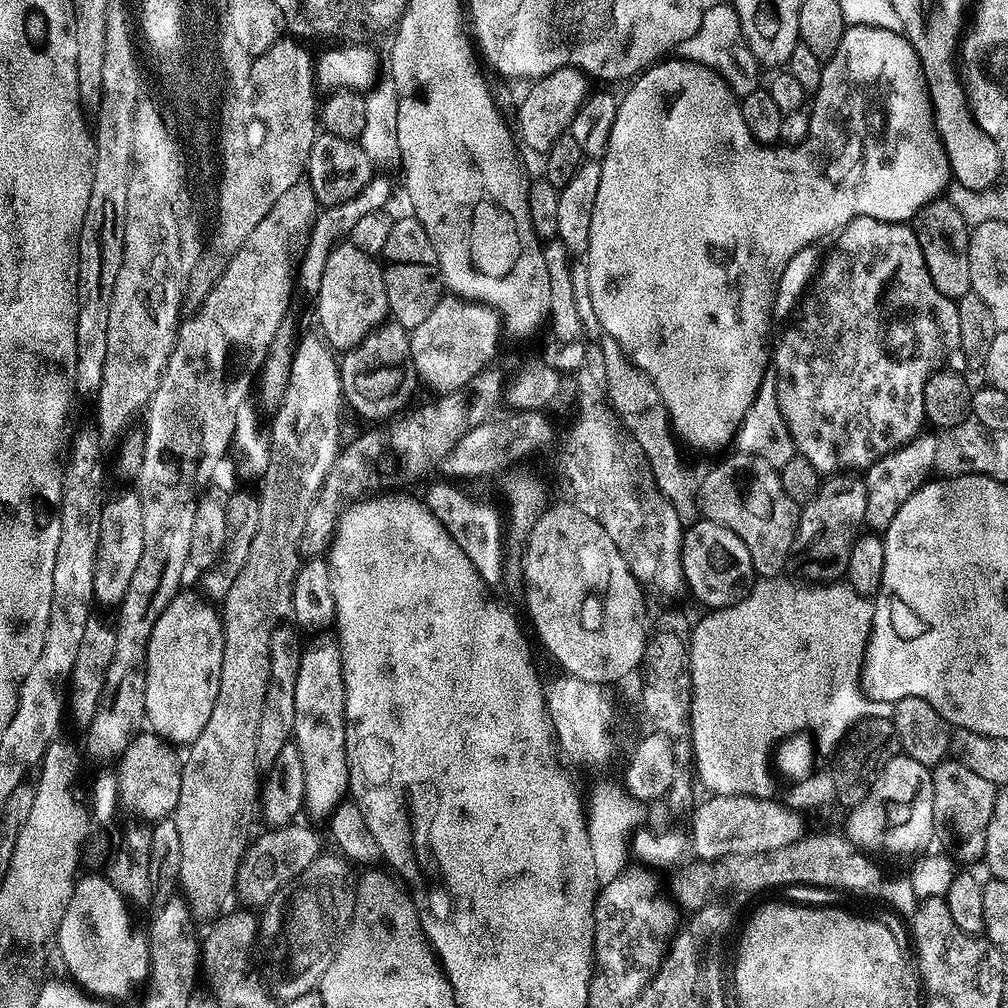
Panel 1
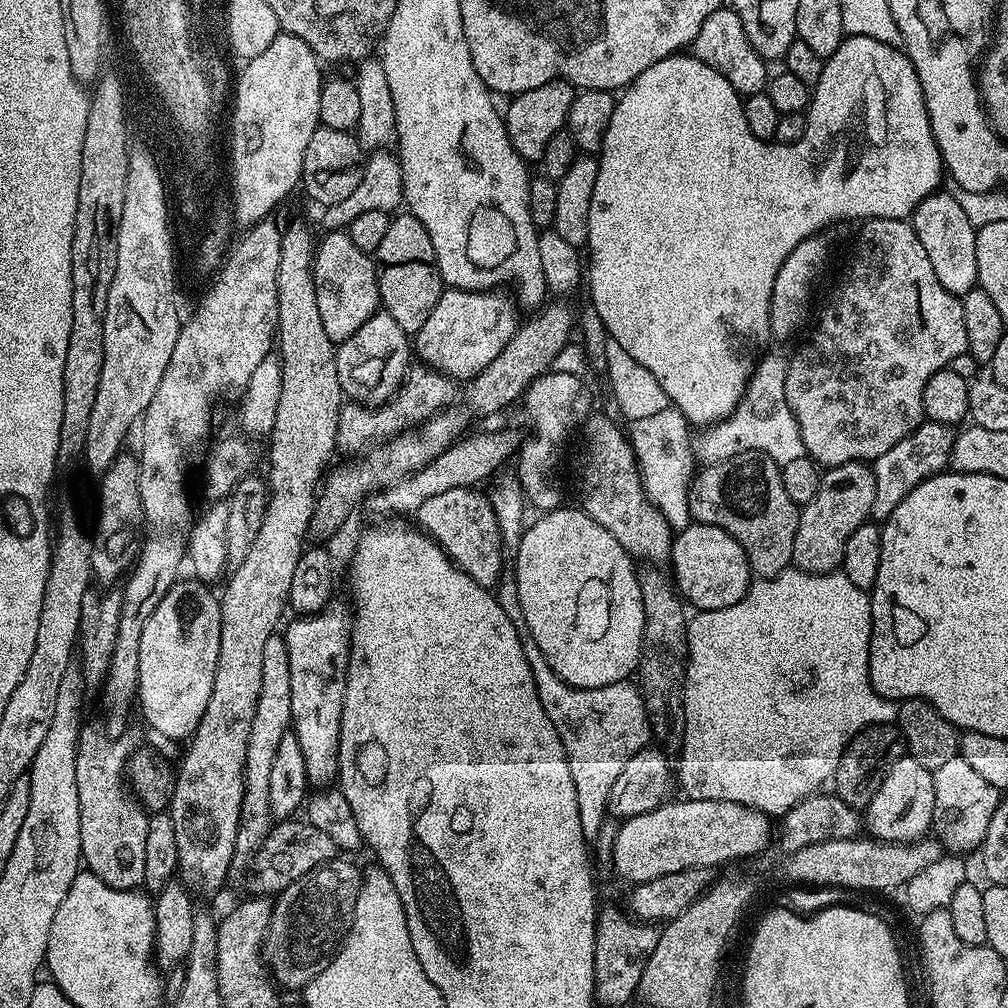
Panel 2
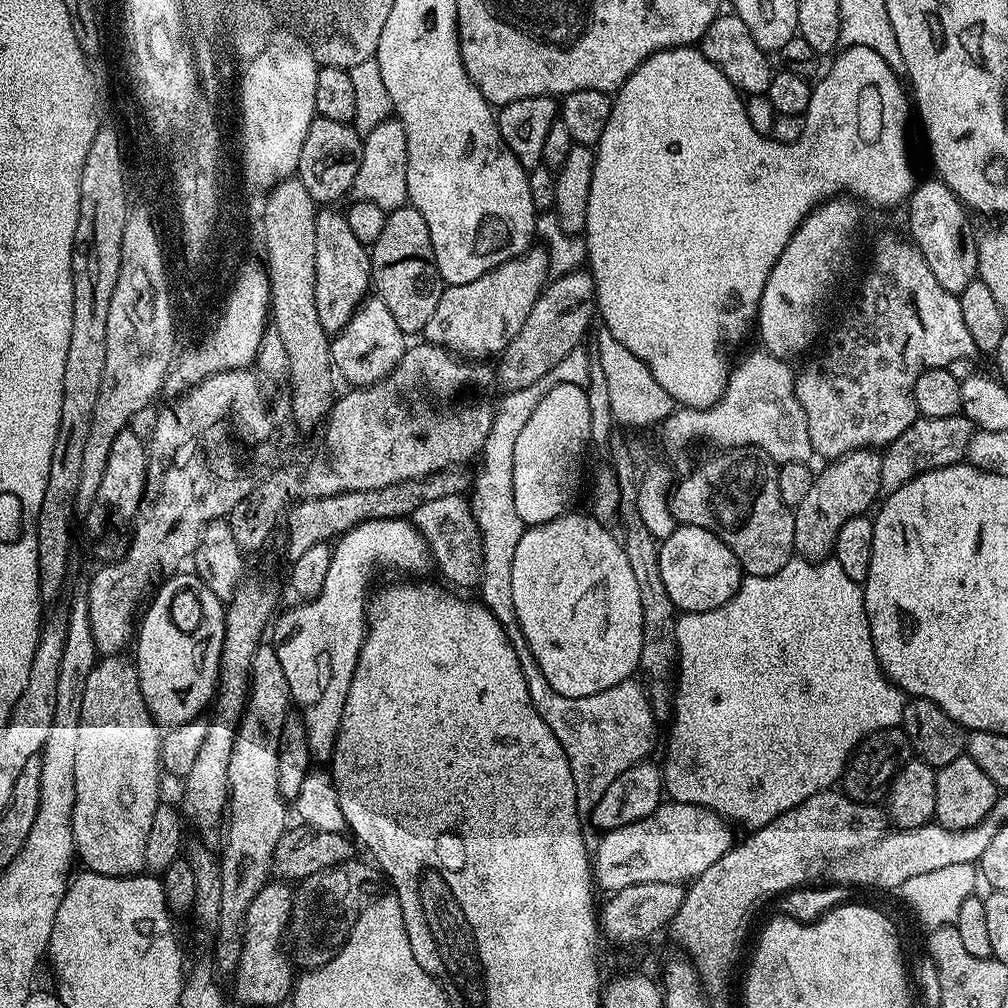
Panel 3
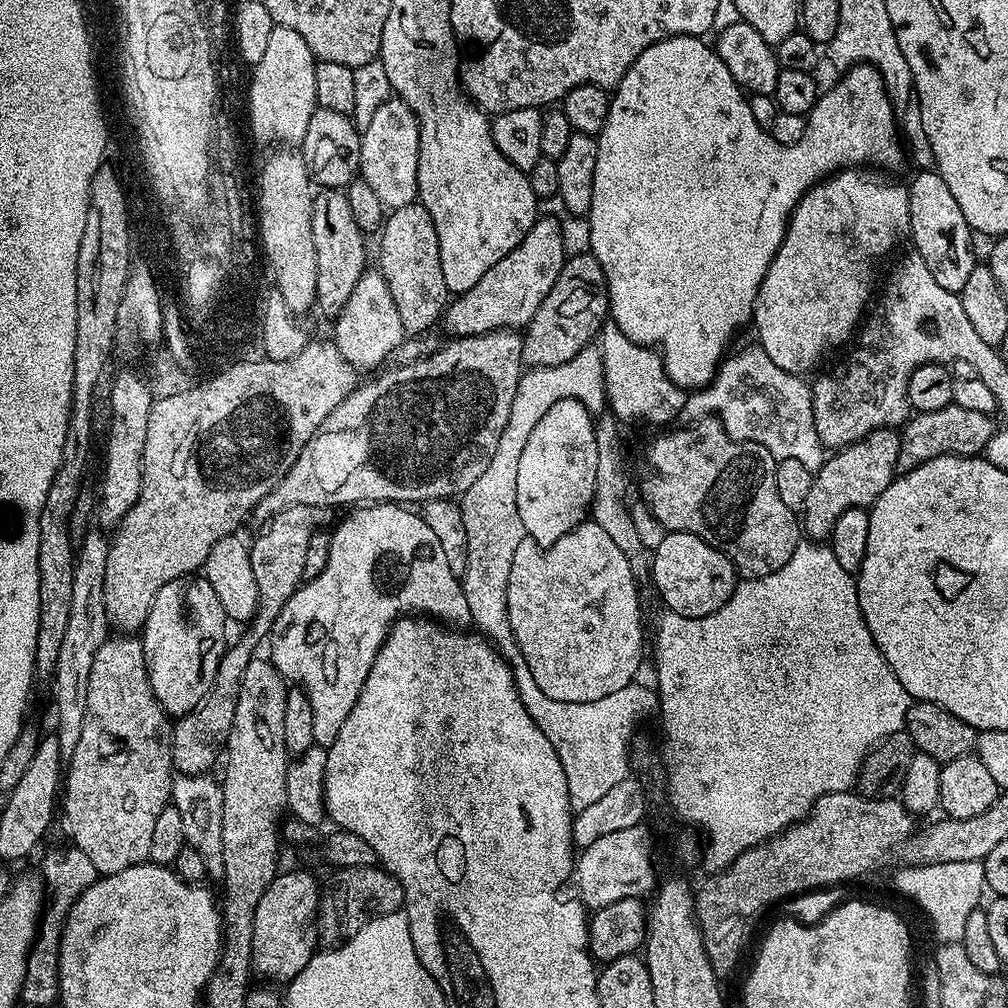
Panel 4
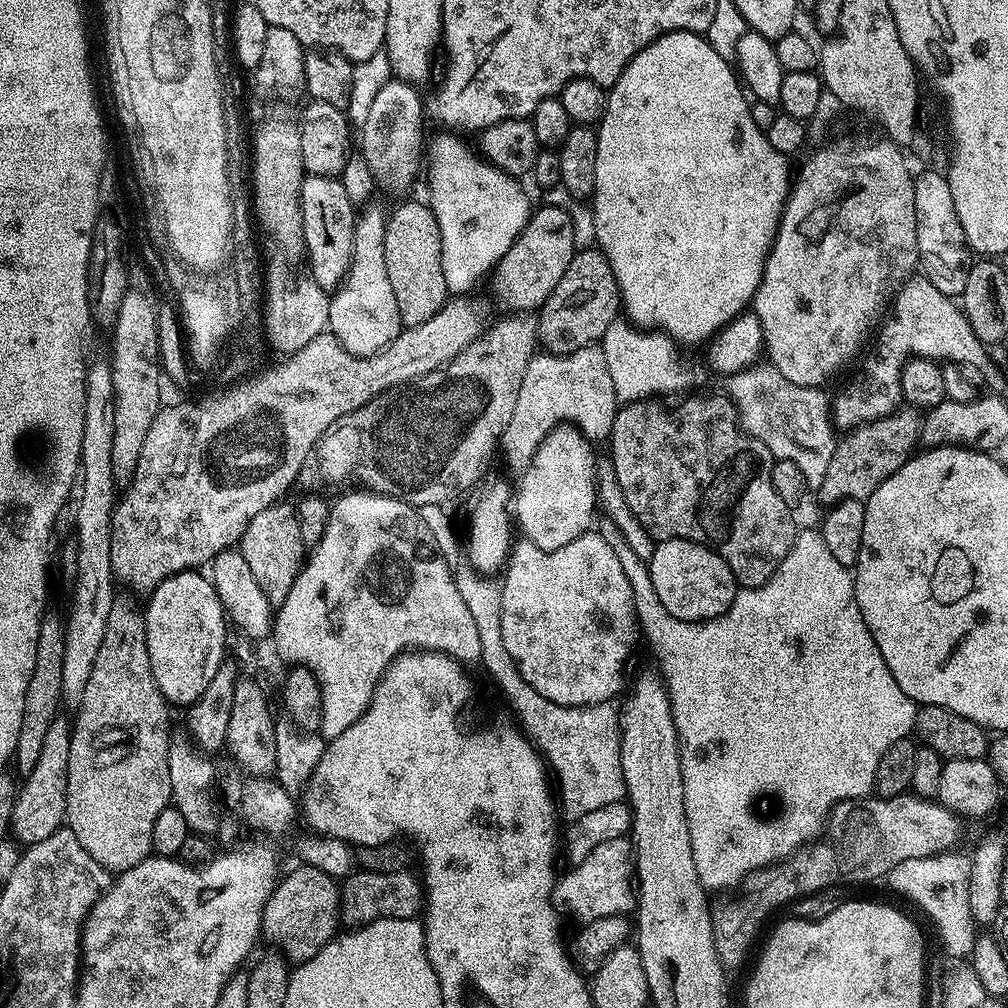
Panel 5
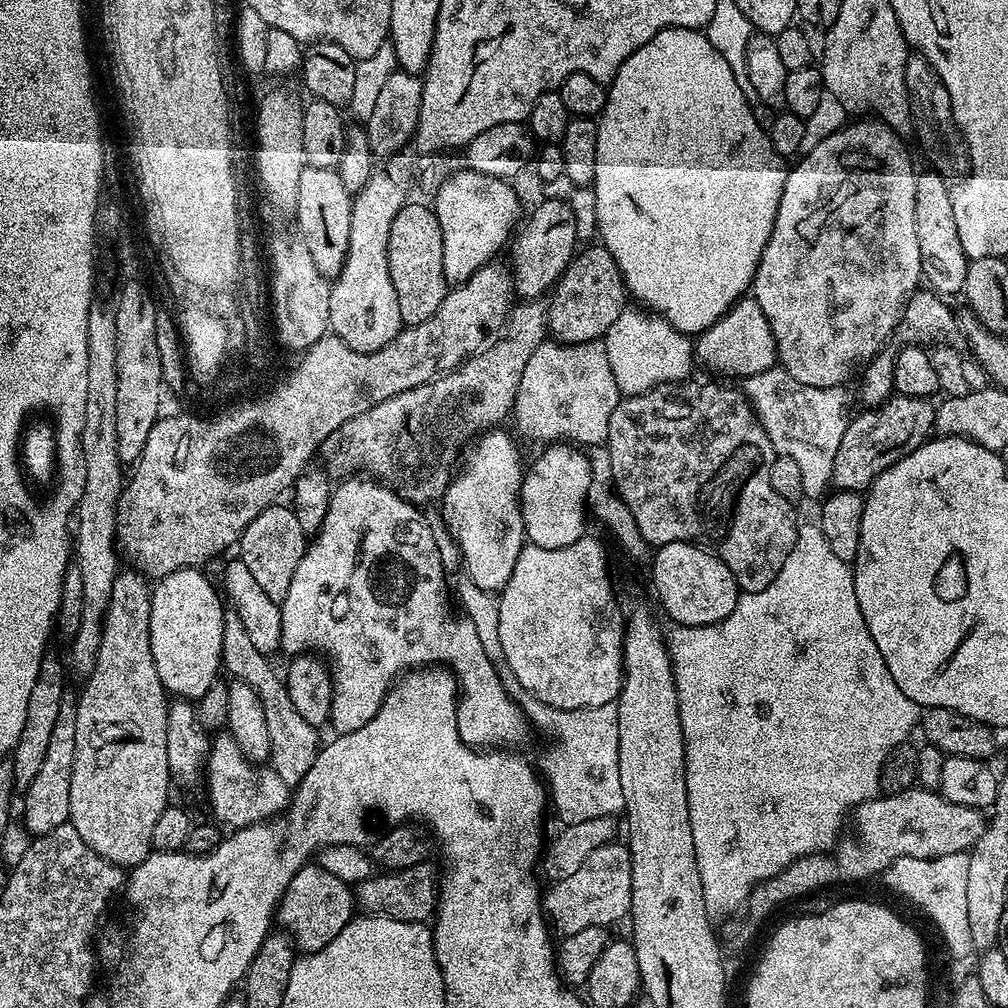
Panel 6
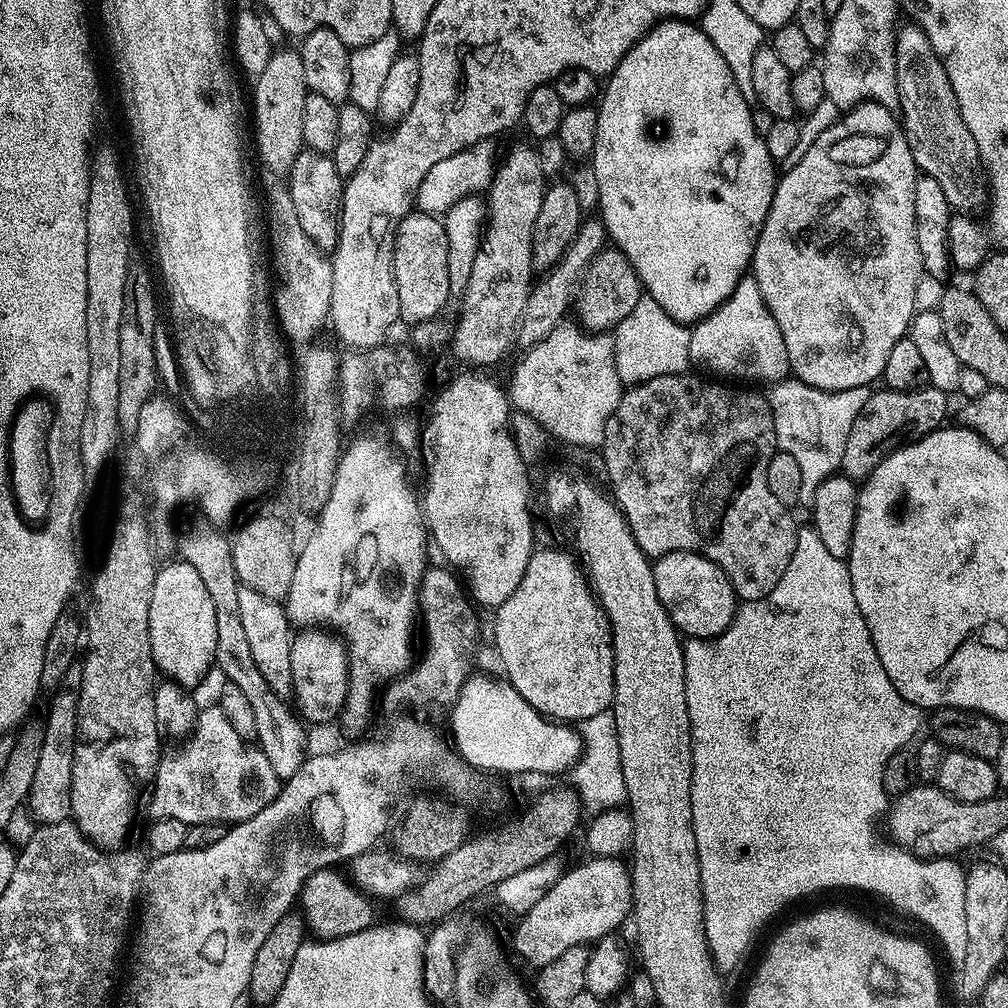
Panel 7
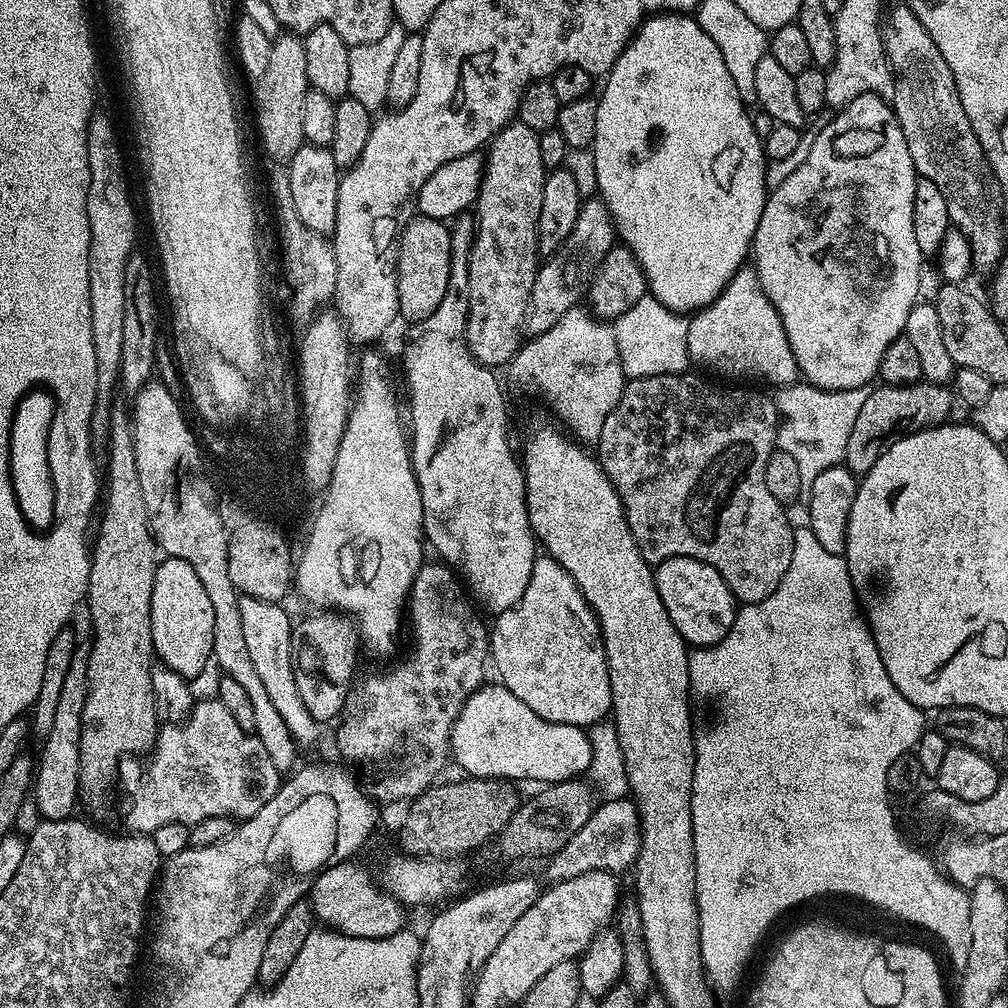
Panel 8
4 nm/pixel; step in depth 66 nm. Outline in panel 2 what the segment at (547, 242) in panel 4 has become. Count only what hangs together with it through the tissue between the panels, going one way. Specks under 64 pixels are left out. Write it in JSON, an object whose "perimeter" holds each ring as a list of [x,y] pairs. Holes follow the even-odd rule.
{"perimeter":[[[449,287],[438,298],[438,306],[430,310],[422,330],[415,332],[415,355],[445,378],[471,382],[498,357],[518,327],[515,310],[496,295],[500,294],[492,290],[467,292],[464,288]]]}

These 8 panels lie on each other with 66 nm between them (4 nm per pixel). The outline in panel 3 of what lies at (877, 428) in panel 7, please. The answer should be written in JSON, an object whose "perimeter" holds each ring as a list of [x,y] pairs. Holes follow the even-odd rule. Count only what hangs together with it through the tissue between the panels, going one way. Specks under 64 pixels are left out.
{"perimeter":[[[863,448],[857,452],[851,452],[848,456],[841,456],[825,463],[828,465],[821,472],[819,469],[815,473],[806,498],[802,498],[800,507],[794,512],[796,518],[794,542],[796,552],[803,559],[813,562],[825,559],[831,553],[834,542],[838,538],[838,530],[842,530],[842,526],[850,522],[850,518],[865,515],[877,503],[881,495],[881,457],[879,451]]]}

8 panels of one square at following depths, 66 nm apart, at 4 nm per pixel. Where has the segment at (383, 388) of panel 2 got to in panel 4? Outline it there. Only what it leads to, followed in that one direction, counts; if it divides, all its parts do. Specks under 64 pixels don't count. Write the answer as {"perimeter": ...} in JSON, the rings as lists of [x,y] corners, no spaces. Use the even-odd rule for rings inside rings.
{"perimeter":[[[366,270],[362,278],[358,278],[358,286],[354,286],[346,306],[342,306],[340,313],[334,317],[334,324],[334,341],[342,358],[358,370],[379,369],[379,364],[391,352],[393,355],[406,339],[402,318],[398,318],[398,306],[394,306],[394,298],[390,298],[390,286],[386,286],[386,278],[382,278],[378,270]]]}

